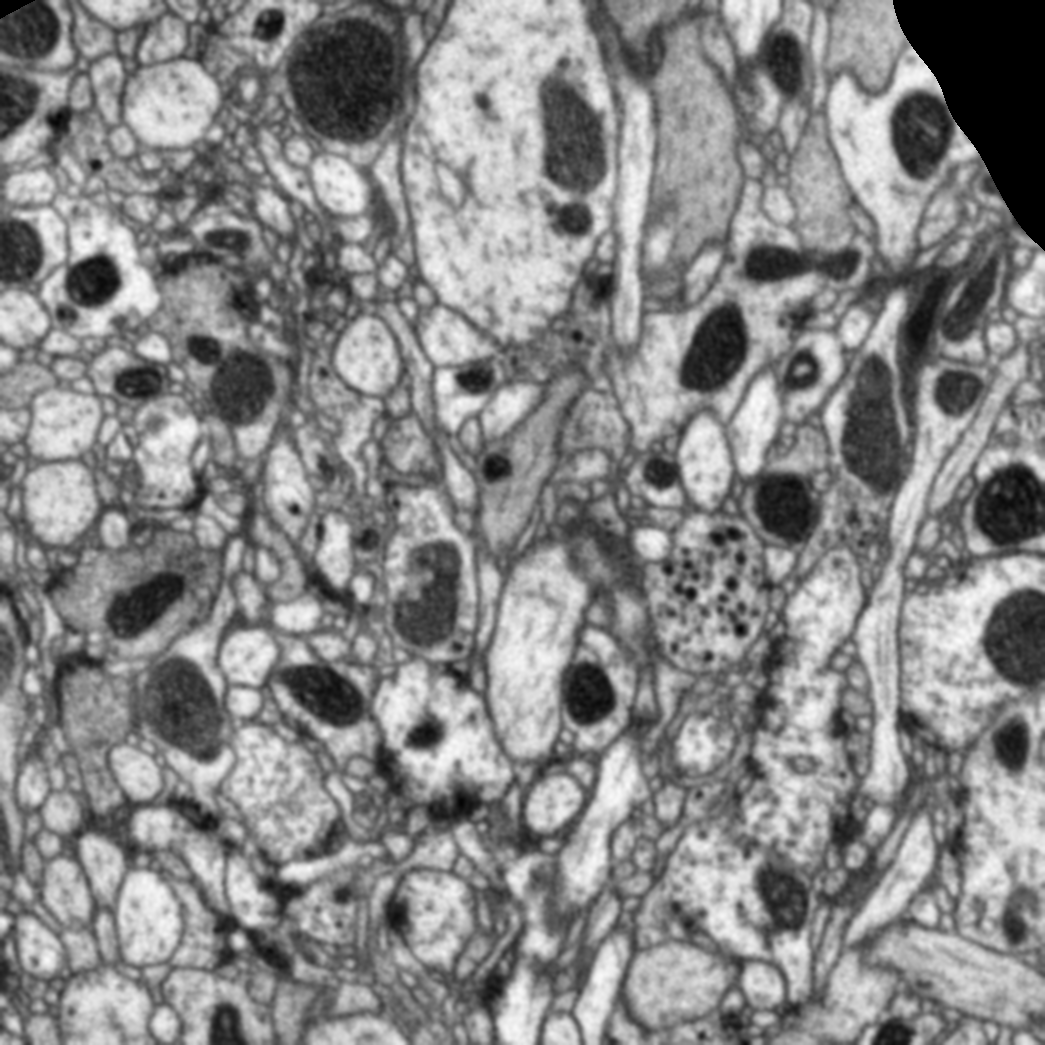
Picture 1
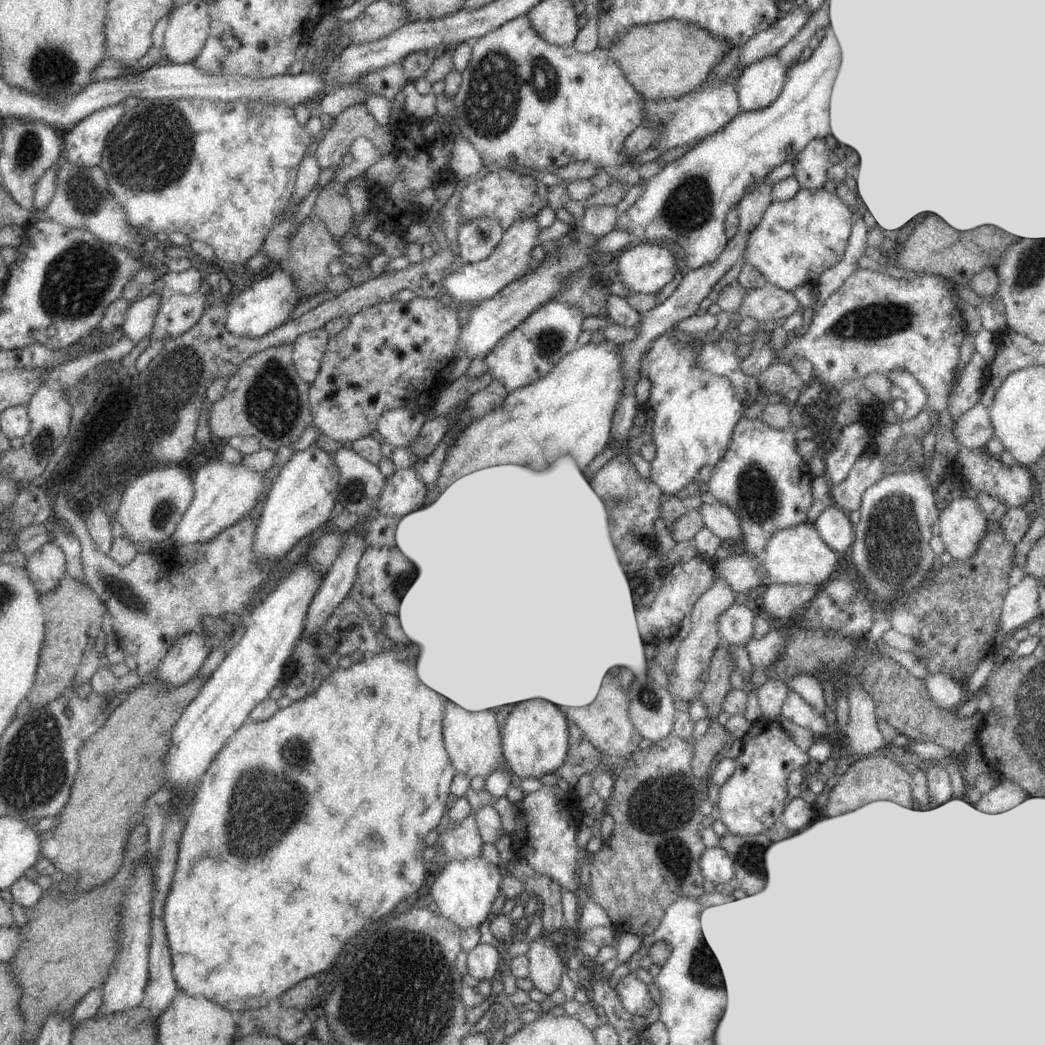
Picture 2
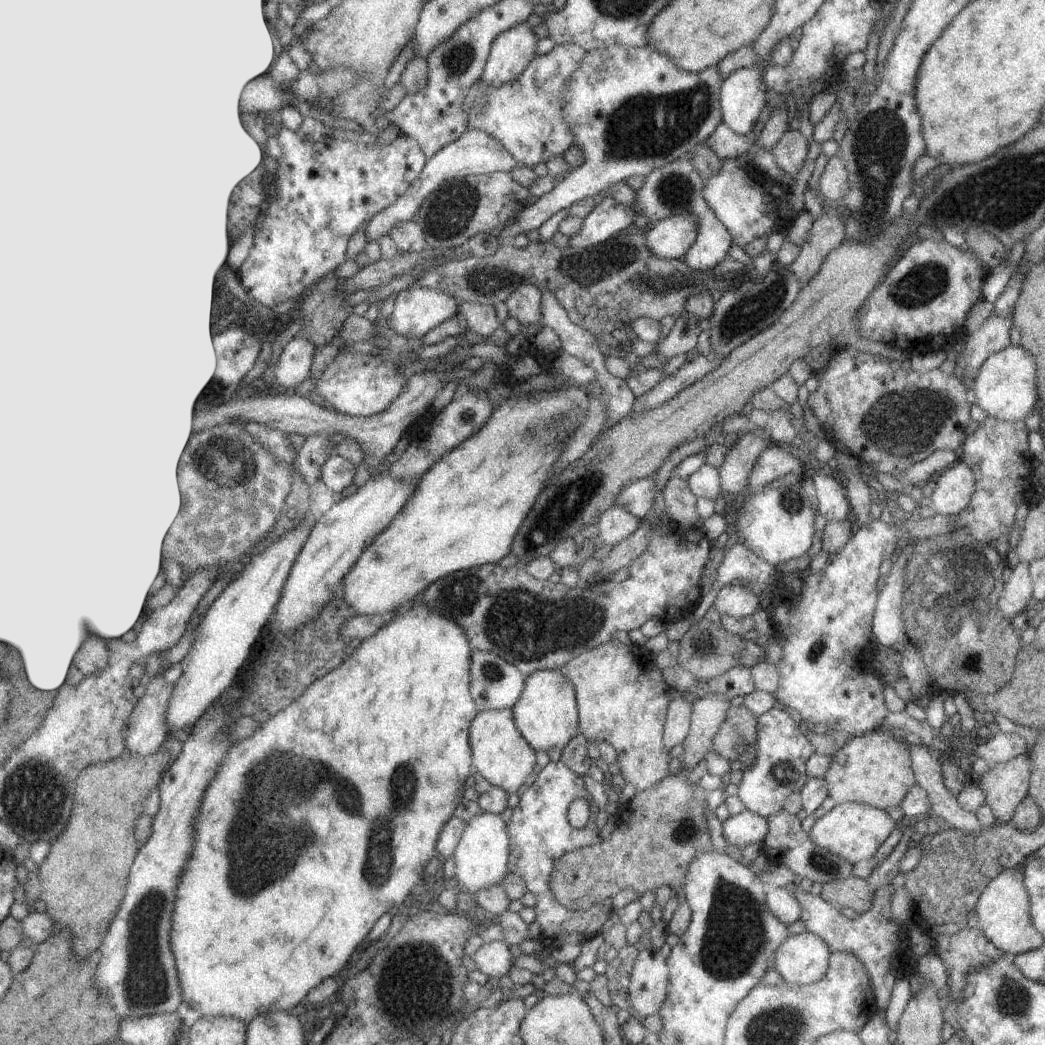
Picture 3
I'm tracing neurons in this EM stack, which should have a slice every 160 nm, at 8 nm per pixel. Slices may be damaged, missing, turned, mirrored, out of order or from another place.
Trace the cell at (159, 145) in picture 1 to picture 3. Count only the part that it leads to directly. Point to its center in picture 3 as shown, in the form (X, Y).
(563, 1038)

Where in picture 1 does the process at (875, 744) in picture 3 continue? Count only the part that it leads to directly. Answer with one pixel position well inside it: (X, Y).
(61, 503)

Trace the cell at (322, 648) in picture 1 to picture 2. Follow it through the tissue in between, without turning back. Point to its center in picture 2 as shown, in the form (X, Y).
(718, 518)

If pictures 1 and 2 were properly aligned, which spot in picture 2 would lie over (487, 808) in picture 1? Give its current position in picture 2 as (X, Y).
(698, 309)

